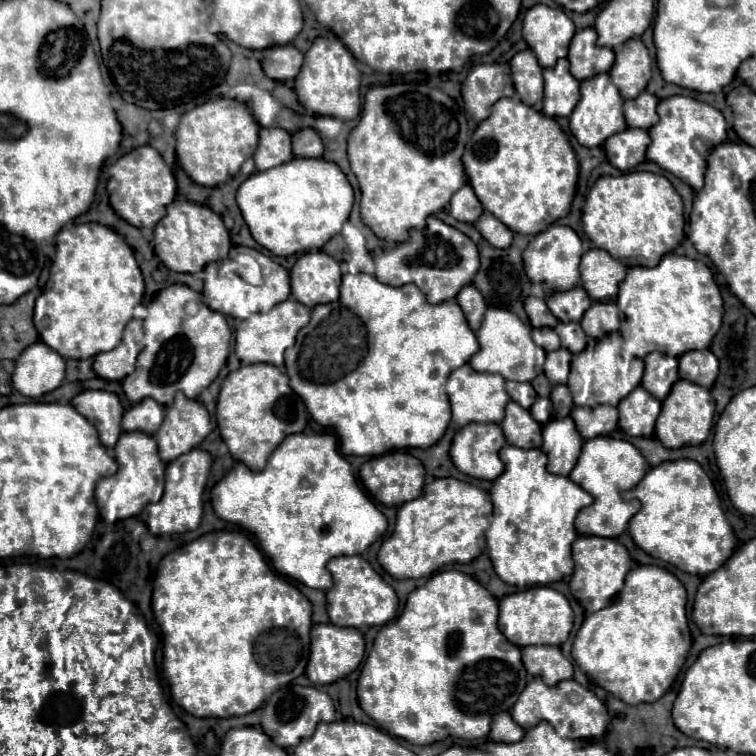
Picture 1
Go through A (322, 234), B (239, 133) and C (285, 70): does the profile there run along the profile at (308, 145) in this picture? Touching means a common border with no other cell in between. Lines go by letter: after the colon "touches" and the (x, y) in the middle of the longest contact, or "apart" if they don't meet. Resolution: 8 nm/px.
A: touches (308, 156)
B: apart
C: apart

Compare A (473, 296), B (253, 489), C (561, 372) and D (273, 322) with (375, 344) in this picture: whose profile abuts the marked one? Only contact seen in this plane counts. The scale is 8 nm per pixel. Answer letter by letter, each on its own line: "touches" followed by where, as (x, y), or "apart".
A: touches (464, 316)
B: touches (337, 442)
C: apart
D: touches (296, 338)

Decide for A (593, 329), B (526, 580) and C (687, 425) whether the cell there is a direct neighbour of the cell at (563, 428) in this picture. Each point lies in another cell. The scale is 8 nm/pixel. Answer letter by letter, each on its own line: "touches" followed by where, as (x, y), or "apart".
A: apart
B: touches (546, 465)
C: apart

